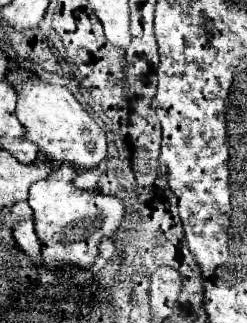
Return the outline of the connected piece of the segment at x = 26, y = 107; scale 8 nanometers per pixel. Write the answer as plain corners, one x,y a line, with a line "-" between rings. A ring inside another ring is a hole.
30,77
18,87
16,115
26,127
24,139
36,143
40,153
50,161
68,161
80,169
92,169
106,157
106,135
102,127
82,109
68,87

